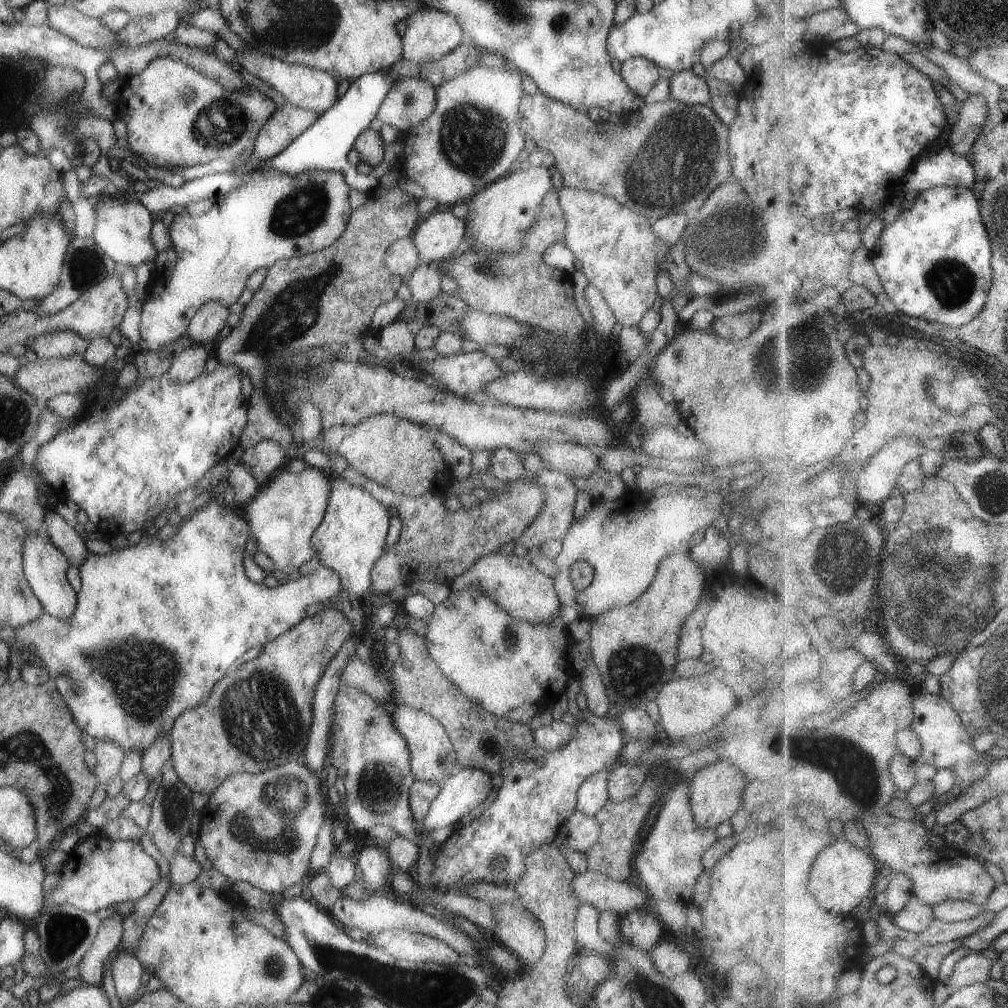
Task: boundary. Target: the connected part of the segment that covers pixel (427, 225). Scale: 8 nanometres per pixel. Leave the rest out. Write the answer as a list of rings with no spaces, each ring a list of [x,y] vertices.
[[[429,213],[410,234],[413,246],[418,252],[419,265],[437,264],[449,257],[464,238],[464,224],[451,213]]]

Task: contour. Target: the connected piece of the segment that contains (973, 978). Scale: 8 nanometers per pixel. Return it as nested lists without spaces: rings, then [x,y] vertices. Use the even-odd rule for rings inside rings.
[[[974,951],[955,964],[953,974],[946,984],[955,991],[977,983],[987,982],[989,978],[992,978],[990,973],[992,964],[992,960]]]

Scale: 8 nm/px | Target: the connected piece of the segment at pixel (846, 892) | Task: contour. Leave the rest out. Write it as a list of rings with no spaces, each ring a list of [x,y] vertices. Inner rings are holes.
[[[842,838],[831,843],[817,856],[811,870],[809,888],[813,896],[819,898],[819,902],[825,906],[825,910],[833,914],[849,915],[855,906],[874,893],[873,884],[878,876],[879,867],[880,864],[876,862],[871,852],[854,848]]]

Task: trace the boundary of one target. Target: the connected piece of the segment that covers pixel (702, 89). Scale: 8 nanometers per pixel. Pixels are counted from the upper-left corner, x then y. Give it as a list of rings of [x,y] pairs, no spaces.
[[[689,69],[673,73],[668,79],[668,98],[686,105],[709,104],[712,93],[702,76]]]

